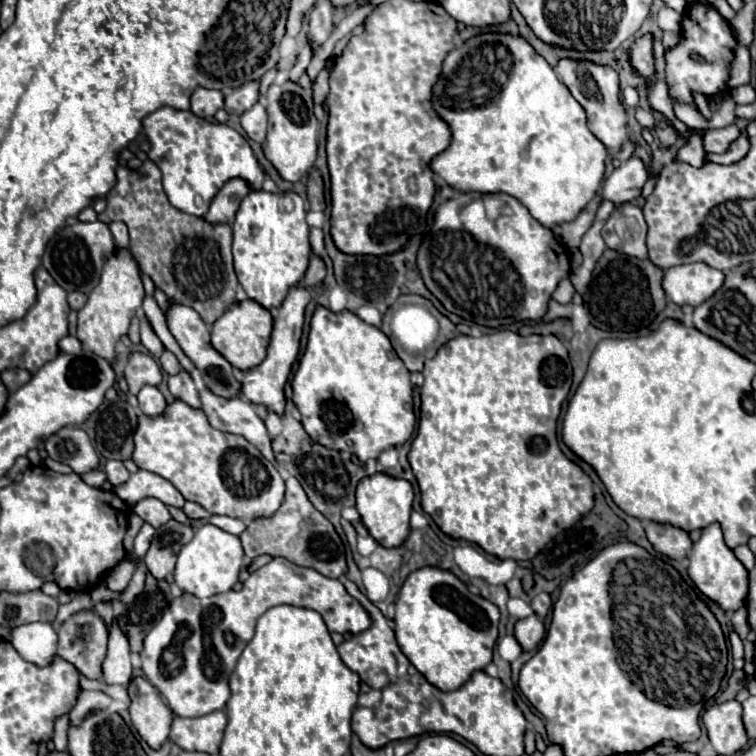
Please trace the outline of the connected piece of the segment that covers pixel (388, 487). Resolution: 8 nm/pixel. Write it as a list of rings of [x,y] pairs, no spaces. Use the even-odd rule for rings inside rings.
[[[384,472],[364,476],[356,486],[356,510],[360,512],[362,524],[368,528],[372,538],[386,548],[396,548],[404,544],[404,540],[408,538],[412,498],[414,498],[414,490],[408,480],[394,478]]]

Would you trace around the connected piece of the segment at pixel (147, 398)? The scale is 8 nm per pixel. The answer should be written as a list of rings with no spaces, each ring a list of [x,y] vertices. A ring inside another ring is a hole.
[[[144,386],[138,394],[138,402],[140,402],[140,410],[150,418],[156,418],[166,410],[166,398],[154,386]]]

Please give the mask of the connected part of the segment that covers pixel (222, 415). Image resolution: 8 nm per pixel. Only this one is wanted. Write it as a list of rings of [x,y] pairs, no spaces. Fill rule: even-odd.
[[[204,390],[204,392],[200,392],[200,402],[202,402],[202,410],[204,410],[208,422],[216,430],[244,436],[268,460],[274,460],[270,436],[266,432],[264,422],[256,416],[256,412],[242,398],[228,400],[228,398],[220,398],[220,396],[214,396],[212,392]]]

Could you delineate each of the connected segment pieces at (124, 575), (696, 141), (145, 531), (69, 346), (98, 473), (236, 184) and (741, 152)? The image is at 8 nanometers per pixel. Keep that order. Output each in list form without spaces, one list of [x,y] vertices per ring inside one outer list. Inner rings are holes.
[[[122,560],[120,564],[116,564],[116,568],[110,570],[110,576],[108,576],[108,588],[112,592],[124,592],[130,578],[132,578],[132,572],[134,572],[134,564],[128,562],[128,560]]]
[[[704,130],[694,132],[690,142],[678,150],[678,160],[692,160],[692,166],[700,168],[700,164],[704,164],[704,156],[706,156],[704,146],[702,146],[702,138],[704,138]]]
[[[144,524],[144,526],[140,528],[136,540],[134,540],[134,554],[136,554],[138,558],[142,558],[142,556],[148,552],[152,536],[154,536],[154,528],[152,528],[150,524]]]
[[[66,336],[64,340],[60,340],[60,352],[62,354],[80,354],[82,352],[82,344],[76,336]]]
[[[92,470],[92,472],[84,474],[84,476],[82,476],[82,480],[84,480],[86,484],[90,484],[90,486],[100,488],[100,486],[104,484],[104,480],[106,480],[106,474],[104,474],[102,470]]]
[[[240,178],[228,180],[220,188],[220,192],[214,196],[212,206],[210,206],[210,210],[206,212],[204,218],[208,222],[214,222],[214,224],[218,224],[218,222],[230,222],[232,224],[234,214],[236,214],[236,210],[240,206],[242,198],[246,194],[250,194],[250,192],[252,192],[252,186],[246,180],[240,180]]]
[[[740,136],[726,154],[722,156],[706,156],[706,162],[712,160],[714,164],[736,164],[736,160],[742,160],[748,154],[748,138]]]

